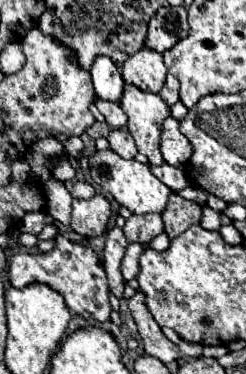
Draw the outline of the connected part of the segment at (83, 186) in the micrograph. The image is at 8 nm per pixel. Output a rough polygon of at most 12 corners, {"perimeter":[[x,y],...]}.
{"perimeter":[[77,182],[71,190],[73,198],[93,198],[95,190],[87,182]]}

